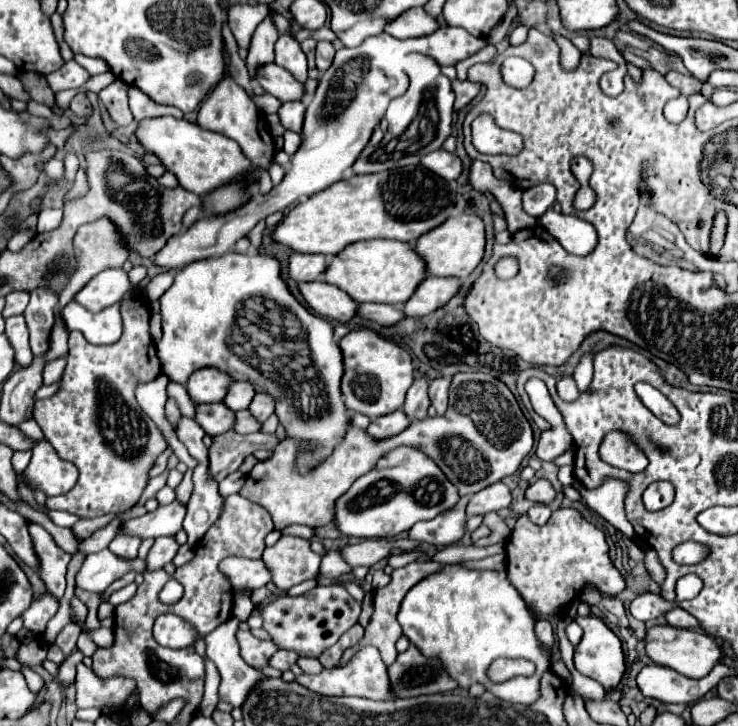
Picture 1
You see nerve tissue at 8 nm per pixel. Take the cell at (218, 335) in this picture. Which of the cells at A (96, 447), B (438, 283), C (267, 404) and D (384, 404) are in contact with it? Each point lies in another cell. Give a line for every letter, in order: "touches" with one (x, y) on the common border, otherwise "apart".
A: touches (158, 358)
B: apart
C: touches (272, 396)
D: touches (341, 378)

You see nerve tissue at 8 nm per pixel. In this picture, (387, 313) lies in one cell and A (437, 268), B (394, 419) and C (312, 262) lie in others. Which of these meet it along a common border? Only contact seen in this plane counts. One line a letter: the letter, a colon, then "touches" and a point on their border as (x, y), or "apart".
A: apart
B: apart
C: apart

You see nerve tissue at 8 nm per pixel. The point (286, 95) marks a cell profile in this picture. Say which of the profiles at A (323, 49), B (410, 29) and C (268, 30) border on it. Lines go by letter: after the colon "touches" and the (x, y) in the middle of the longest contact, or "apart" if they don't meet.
A: apart
B: apart
C: touches (261, 67)

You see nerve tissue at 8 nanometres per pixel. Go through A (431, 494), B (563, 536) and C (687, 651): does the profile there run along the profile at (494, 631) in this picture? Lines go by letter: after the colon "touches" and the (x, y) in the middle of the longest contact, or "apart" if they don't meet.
A: apart
B: touches (518, 592)
C: apart

